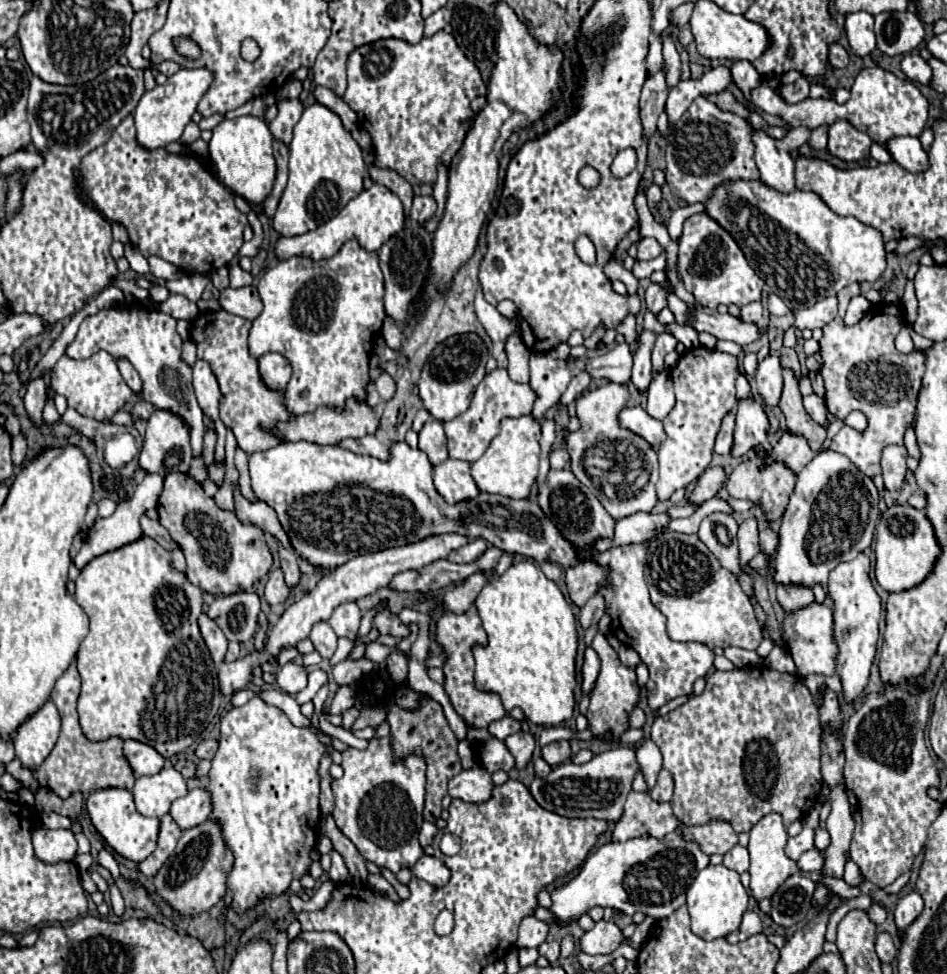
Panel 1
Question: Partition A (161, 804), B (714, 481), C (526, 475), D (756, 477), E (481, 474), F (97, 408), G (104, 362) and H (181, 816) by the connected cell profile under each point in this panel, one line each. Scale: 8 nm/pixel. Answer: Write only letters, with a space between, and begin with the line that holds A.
A
B
C E
D
F G
H

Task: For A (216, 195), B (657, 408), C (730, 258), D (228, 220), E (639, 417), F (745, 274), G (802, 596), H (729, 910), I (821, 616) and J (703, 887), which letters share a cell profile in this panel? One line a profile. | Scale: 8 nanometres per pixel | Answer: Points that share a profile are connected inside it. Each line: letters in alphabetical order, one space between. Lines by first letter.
A D
B
C F
E
G
H J
I

